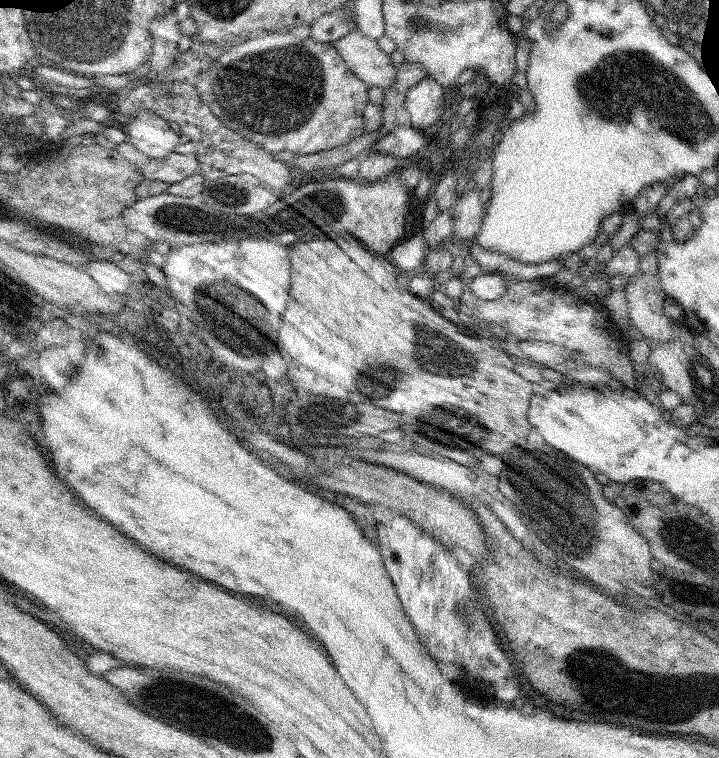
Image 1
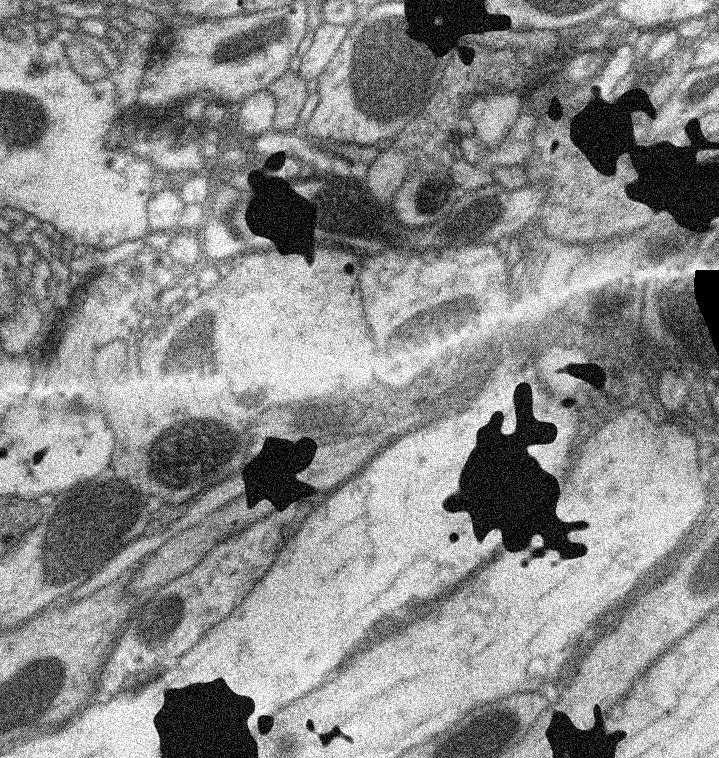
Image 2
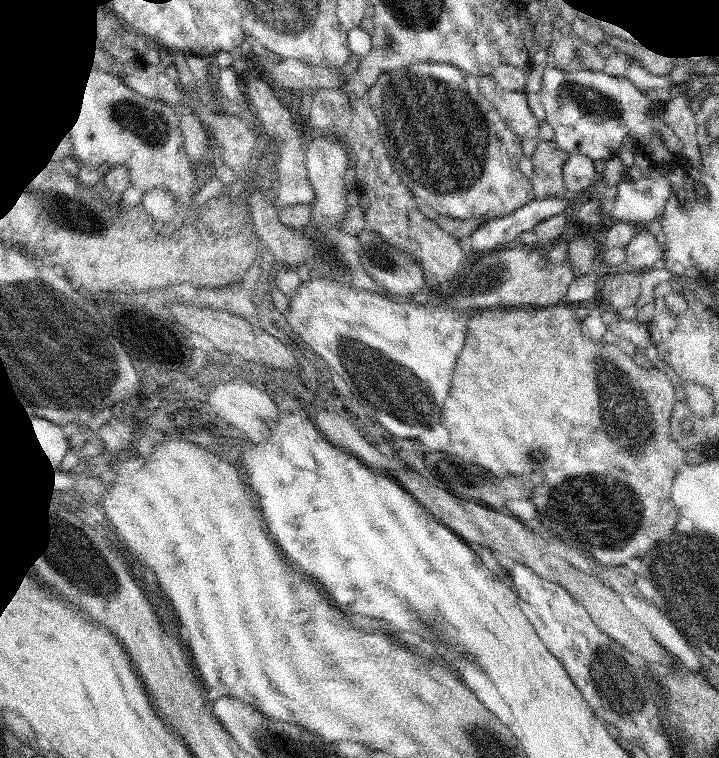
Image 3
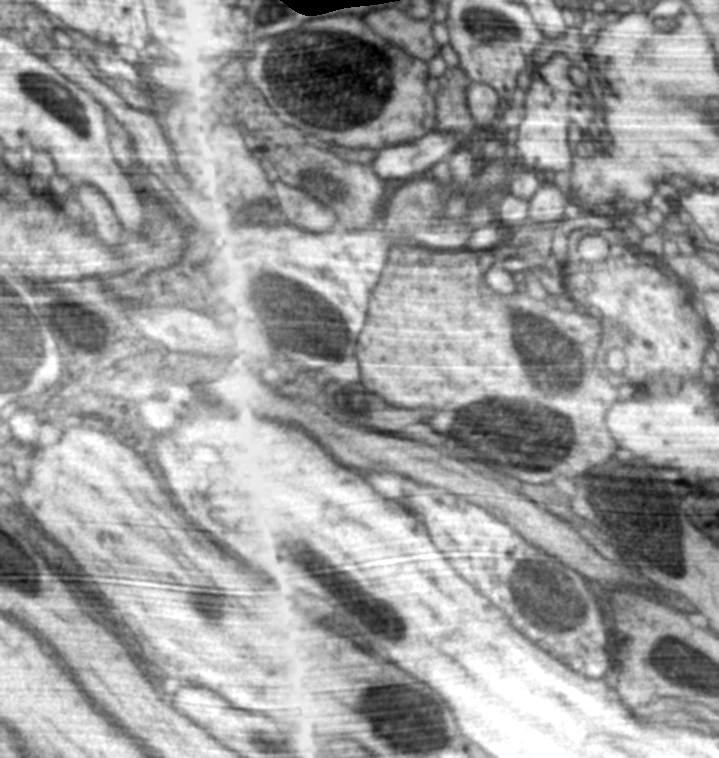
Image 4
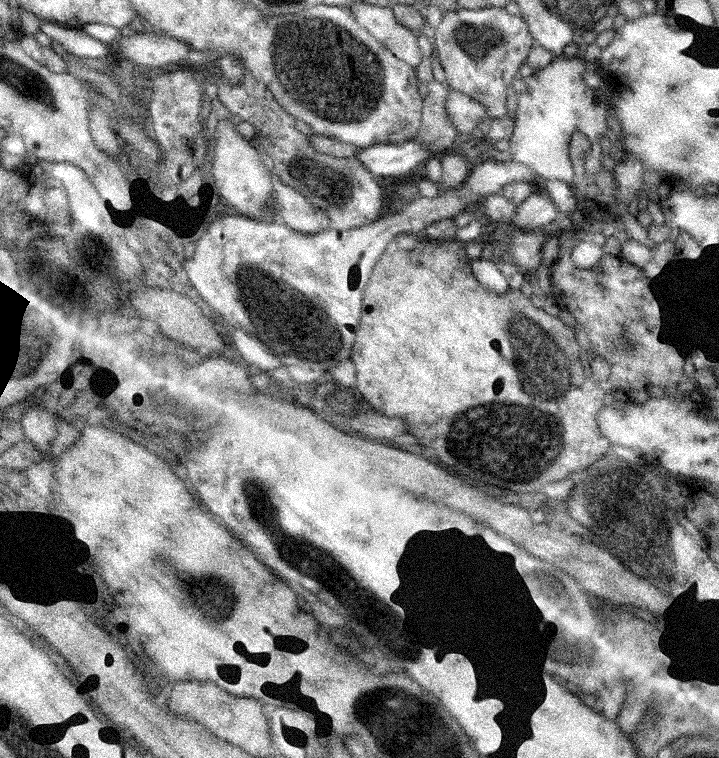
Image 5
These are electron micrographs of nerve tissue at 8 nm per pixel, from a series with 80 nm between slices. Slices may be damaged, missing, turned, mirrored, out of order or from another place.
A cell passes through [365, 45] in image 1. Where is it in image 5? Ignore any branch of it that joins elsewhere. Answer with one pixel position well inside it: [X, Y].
[379, 22]

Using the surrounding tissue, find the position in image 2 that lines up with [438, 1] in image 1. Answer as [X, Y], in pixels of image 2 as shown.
[245, 16]

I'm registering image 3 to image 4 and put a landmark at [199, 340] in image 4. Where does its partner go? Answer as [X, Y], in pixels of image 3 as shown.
[278, 362]

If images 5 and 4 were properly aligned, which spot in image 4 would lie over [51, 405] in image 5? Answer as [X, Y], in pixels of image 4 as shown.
[39, 413]

